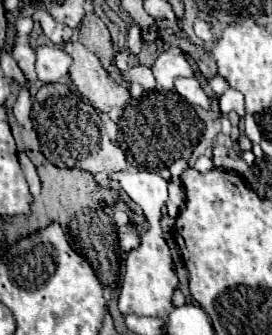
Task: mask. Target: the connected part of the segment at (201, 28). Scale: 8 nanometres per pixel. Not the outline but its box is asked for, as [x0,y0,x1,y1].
[194,19,212,43]

